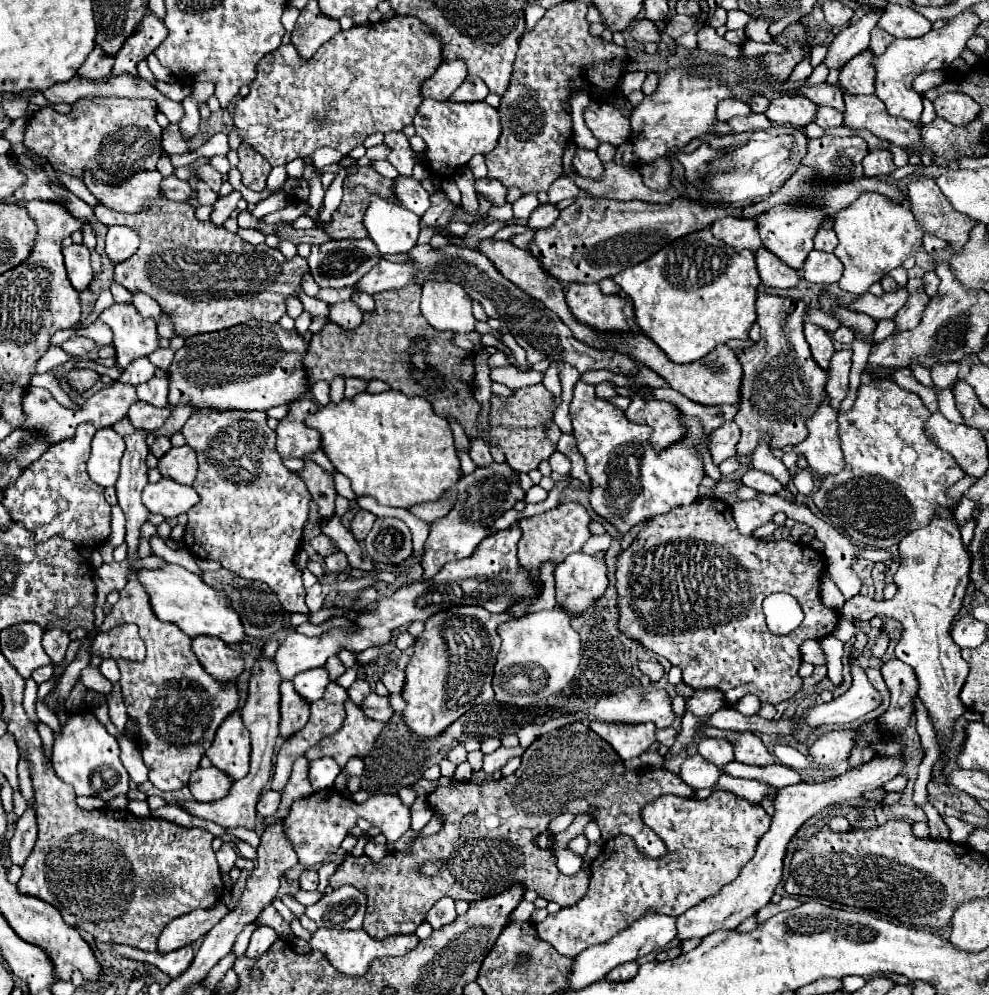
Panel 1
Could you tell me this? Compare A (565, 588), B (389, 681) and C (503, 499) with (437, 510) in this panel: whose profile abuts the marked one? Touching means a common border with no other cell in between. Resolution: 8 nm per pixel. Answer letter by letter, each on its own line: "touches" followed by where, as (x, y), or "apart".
A: apart
B: apart
C: touches (445, 514)

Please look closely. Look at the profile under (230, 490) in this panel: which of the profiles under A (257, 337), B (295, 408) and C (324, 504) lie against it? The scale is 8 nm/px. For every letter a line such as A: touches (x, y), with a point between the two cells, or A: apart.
A: touches (231, 409)
B: touches (275, 445)
C: touches (304, 485)

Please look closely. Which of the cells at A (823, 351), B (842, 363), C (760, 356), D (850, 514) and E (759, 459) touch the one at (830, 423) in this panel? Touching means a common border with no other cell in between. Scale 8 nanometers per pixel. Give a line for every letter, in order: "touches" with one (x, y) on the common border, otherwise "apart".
A: apart
B: touches (830, 402)
C: touches (809, 418)
D: touches (840, 448)
E: touches (783, 462)

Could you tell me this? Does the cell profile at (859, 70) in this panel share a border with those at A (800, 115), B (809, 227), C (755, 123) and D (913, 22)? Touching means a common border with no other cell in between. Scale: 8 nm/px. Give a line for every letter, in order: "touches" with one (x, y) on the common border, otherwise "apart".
A: apart
B: apart
C: apart
D: apart

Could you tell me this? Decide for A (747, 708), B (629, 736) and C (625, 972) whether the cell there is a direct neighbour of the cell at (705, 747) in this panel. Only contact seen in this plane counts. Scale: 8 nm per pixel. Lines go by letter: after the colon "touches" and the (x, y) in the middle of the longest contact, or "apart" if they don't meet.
A: apart
B: apart
C: apart

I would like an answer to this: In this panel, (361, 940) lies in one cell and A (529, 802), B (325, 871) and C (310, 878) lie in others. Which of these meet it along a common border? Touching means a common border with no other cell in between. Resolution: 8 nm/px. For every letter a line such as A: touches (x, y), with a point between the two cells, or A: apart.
A: touches (385, 936)
B: apart
C: apart

